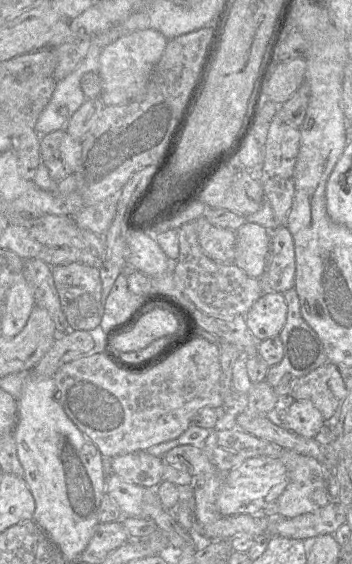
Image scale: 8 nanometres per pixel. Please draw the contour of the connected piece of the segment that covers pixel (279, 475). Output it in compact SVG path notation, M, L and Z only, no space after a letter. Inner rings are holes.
M253 457L222 474L221 490L217 498L217 509L221 516L240 514L258 515L270 502L277 501L288 484L286 466L277 458Z

